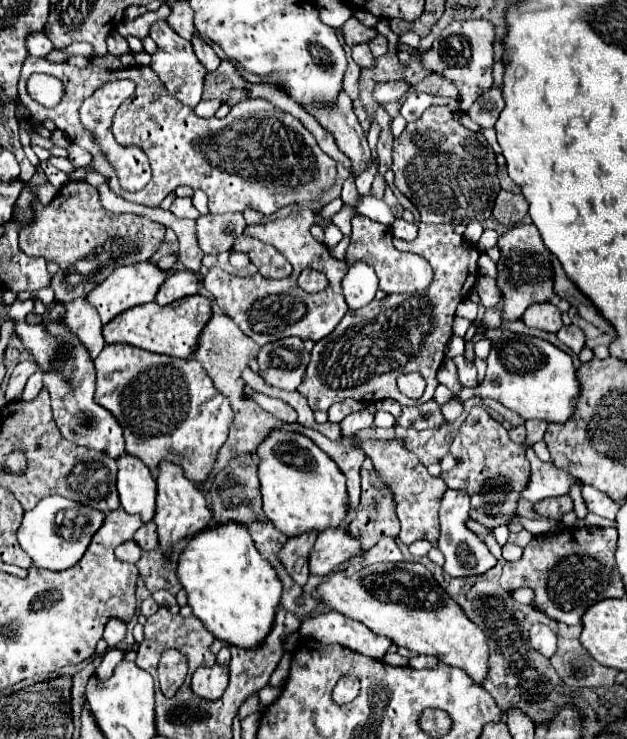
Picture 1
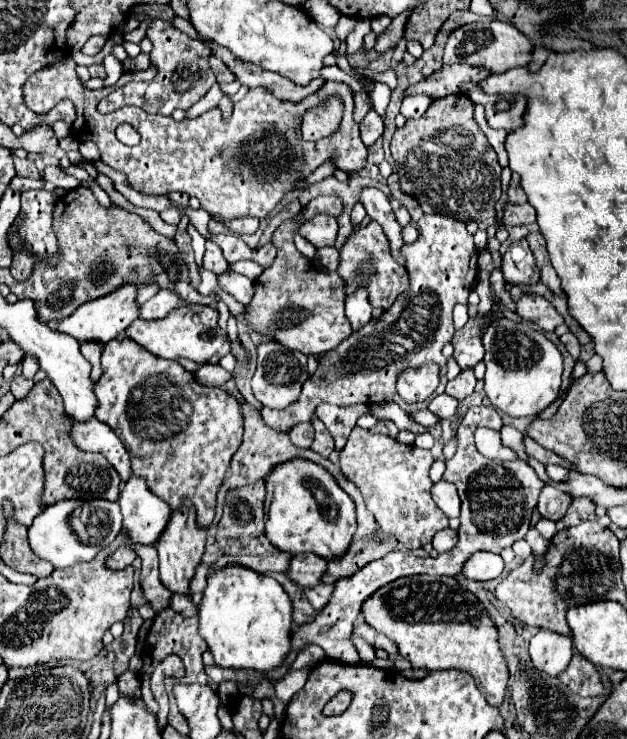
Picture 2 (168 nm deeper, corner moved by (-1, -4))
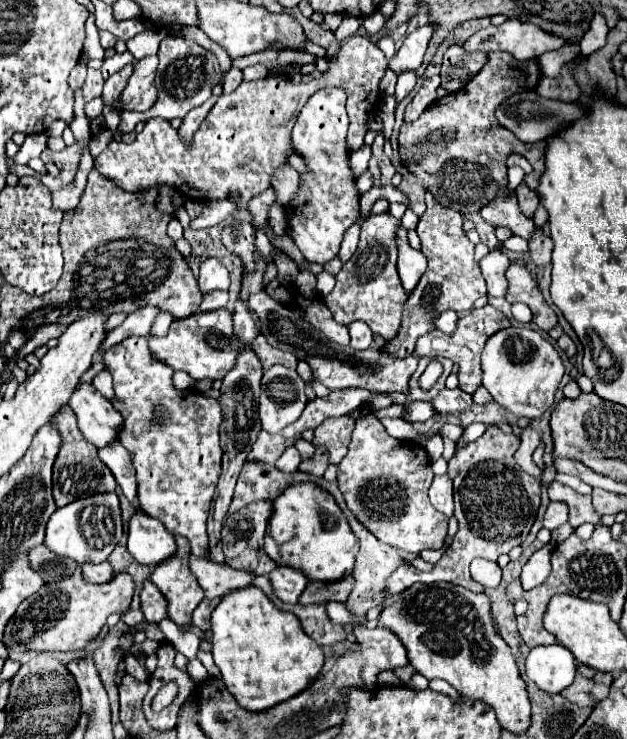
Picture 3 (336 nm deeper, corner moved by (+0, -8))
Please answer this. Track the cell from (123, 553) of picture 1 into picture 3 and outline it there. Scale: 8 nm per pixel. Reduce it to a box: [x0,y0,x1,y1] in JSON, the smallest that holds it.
[82,562,112,584]

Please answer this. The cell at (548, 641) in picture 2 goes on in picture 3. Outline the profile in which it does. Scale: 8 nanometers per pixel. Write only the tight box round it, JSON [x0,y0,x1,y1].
[526,644,576,694]

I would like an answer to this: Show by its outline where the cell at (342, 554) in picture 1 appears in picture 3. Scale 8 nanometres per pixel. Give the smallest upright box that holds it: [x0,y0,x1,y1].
[268,566,308,604]

